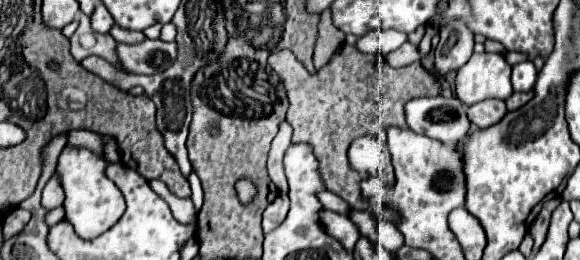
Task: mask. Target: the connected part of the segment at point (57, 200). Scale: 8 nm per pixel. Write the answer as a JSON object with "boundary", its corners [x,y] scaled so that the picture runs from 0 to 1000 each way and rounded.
{"boundary":[[[95,662],[95,669],[84,685],[84,700],[78,708],[78,723],[74,723],[74,792],[91,808],[91,800],[105,792],[109,769],[112,769],[112,738],[109,738],[109,715],[105,715],[105,685],[102,685],[102,669]]]}

